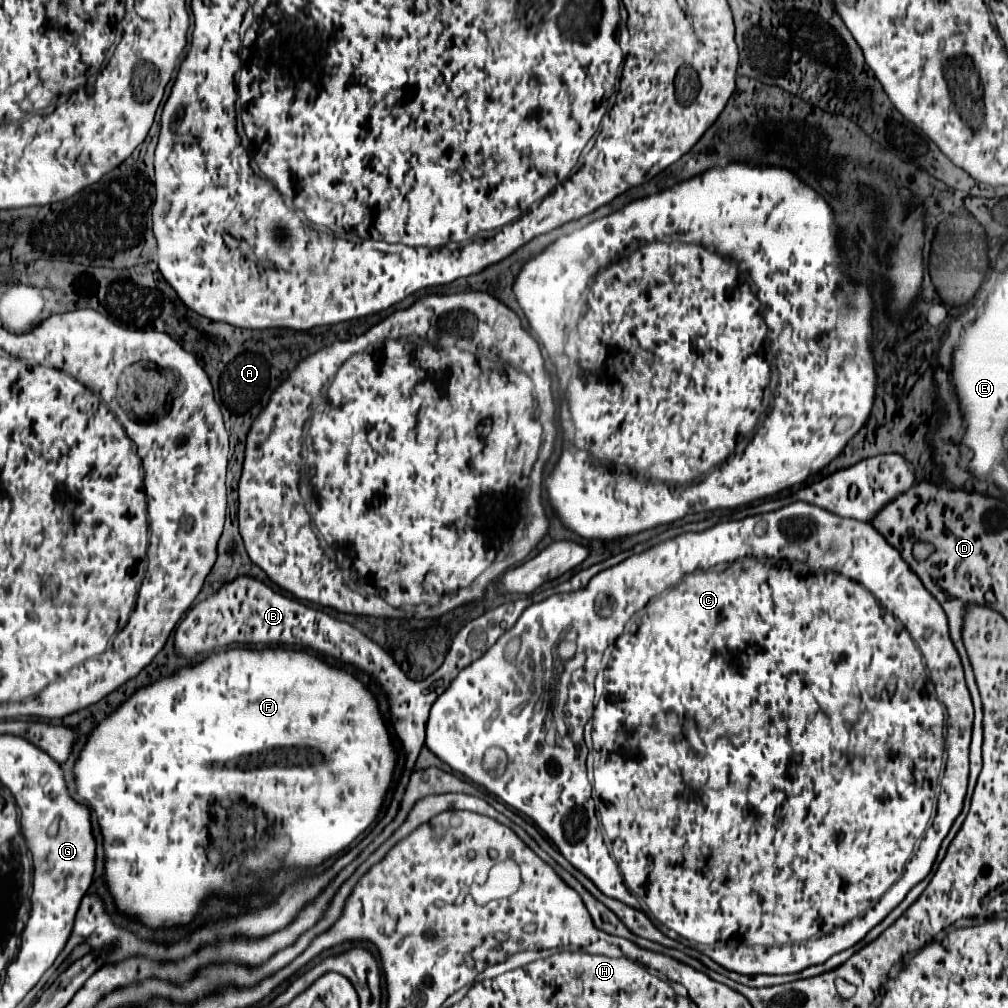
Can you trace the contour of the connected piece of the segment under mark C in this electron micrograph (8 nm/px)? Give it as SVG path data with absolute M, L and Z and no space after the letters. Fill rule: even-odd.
M795 501L795 503L791 503L791 505L785 505L785 507L781 507L781 509L777 509L777 511L771 511L771 513L761 513L761 515L753 515L753 517L745 517L745 519L741 519L741 521L729 521L729 523L719 523L719 525L715 525L715 527L711 527L711 529L705 529L705 531L701 531L701 533L685 533L685 535L679 535L679 537L675 537L675 539L669 539L669 541L665 541L665 543L659 543L659 545L655 545L655 547L651 547L651 549L647 549L647 551L643 551L643 553L639 553L639 555L631 555L631 557L629 557L629 559L625 559L625 561L621 561L621 563L619 563L619 565L615 565L615 567L609 567L609 569L605 569L605 571L601 571L601 573L597 573L597 575L595 575L595 577L593 577L593 579L591 579L591 581L589 581L589 585L587 585L587 587L583 587L583 589L579 589L579 591L573 591L573 593L557 593L557 595L551 595L551 597L547 597L547 599L545 599L545 601L541 601L541 603L533 603L533 605L529 605L529 607L527 607L527 609L525 609L525 611L523 611L523 615L521 615L521 617L519 617L519 621L517 621L517 623L515 623L515 627L511 627L511 629L509 629L509 631L507 631L507 633L503 633L503 637L499 637L499 641L497 641L497 643L495 643L495 645L493 645L493 647L491 647L491 649L489 649L489 651L485 651L485 653L483 653L483 657L479 657L479 659L477 659L477 661L473 661L473 663L471 663L471 665L467 665L467 667L465 667L465 669L461 669L461 671L459 671L459 675L457 675L457 677L455 677L455 679L453 679L453 681L451 681L451 685L449 685L449 687L447 687L447 689L445 689L445 693L441 693L441 695L439 695L439 697L437 697L437 699L435 699L435 703L433 703L433 707L431 707L431 713L429 713L429 719L427 719L427 737L425 737L425 747L427 747L427 749L429 749L429 751L431 751L431 753L433 753L433 755L435 755L435 757L439 757L439 759L441 759L441 761L443 761L443 763L447 763L447 765L449 765L449 767L451 767L451 769L453 769L453 771L457 771L457 773L461 773L461 775L463 775L463 777L467 777L467 779L469 779L469 781L473 781L473 783L477 783L477 785L483 785L483 787L485 787L485 789L487 789L487 791L489 791L489 793L495 793L495 795L497 795L497 797L501 797L501 799L503 799L503 801L505 801L505 803L507 803L507 805L511 805L511 807L513 807L513 809L517 809L517 811L521 811L521 813L525 813L525 815L527 815L527 817L528 817L528 819L529 819L529 820L530 820L530 819L531 819L531 822L532 822L532 823L533 823L533 824L535 824L535 825L536 825L536 826L537 826L537 827L539 827L539 829L543 829L543 831L545 831L545 835L547 835L547 837L549 837L549 839L551 839L551 841L553 841L553 843L555 843L555 845L557 845L557 847L559 847L559 851L561 851L561 855L563 855L563 857L565 857L565 859L567 859L567 861L569 861L569 863L571 863L571 865L573 865L573 867L575 867L575 869L579 869L579 871L583 871L583 873L585 873L585 877L589 877L589 879L591 879L591 881L593 881L593 883L595 883L595 885L597 885L597 887L599 887L599 889L601 889L601 891L603 891L603 893L605 893L605 895L607 895L607 897L613 897L613 899L617 899L617 901L621 901L621 903L625 903L625 905L629 905L629 907L635 907L635 909L643 909L643 911L645 911L645 905L647 905L647 909L649 909L649 911L651 911L651 913L653 913L653 917L655 917L655 919L657 919L657 921L661 921L661 923L663 923L663 925L665 925L665 927L669 927L669 929L673 929L673 931L675 931L675 933L679 933L679 935L681 935L681 937L682 937L682 938L683 938L683 939L685 939L685 940L687 940L687 941L688 941L688 942L689 942L689 944L690 944L690 946L691 946L691 947L692 947L692 948L694 948L694 949L696 949L696 950L698 950L698 951L699 951L699 952L701 952L701 953L705 953L705 955L707 955L707 957L711 957L711 959L713 959L713 961L715 961L715 963L719 963L719 965L721 965L721 967L725 967L725 969L729 969L729 971L737 971L737 973L743 973L743 975L759 975L759 973L771 973L771 975L775 975L775 973L797 973L797 971L803 971L803 969L807 969L807 967L811 967L811 965L819 965L819 963L825 963L825 961L827 961L827 959L829 959L829 957L833 957L833 955L835 955L835 953L839 953L839 951L845 951L845 949L849 949L849 947L853 947L853 945L855 945L855 943L857 943L857 941L861 941L861 939L863 939L863 937L865 937L865 935L867 935L867 933L869 933L869 931L871 931L871 929L873 929L873 927L875 927L875 925L877 925L877 923L881 923L881 921L883 921L883 919L885 919L885 917L887 917L887 915L889 915L889 911L891 911L891 909L895 909L895 907L897 907L897 905L899 905L899 903L901 903L901 901L903 901L903 899L905 899L905 895L907 895L907 893L909 893L909 891L911 891L911 887L915 887L915 885L917 885L917 883L919 883L919 881L923 881L923 879L925 879L925 877L927 877L927 875L929 875L929 871L931 871L931 867L933 867L933 863L935 863L935 857L937 857L937 851L939 851L939 845L941 845L941 841L943 841L943 839L945 839L945 835L947 835L947 833L949 833L949 829L951 829L951 825L953 825L953 821L955 821L955 817L957 817L957 815L959 815L959 811L961 811L961 807L963 807L963 799L965 799L965 791L967 791L967 775L969 775L969 743L971 743L971 725L973 725L973 703L971 703L971 695L969 695L969 689L967 689L967 685L965 685L965 677L963 677L963 667L961 667L961 661L959 661L959 655L957 655L957 649L955 649L955 645L953 645L953 641L951 641L951 637L949 637L949 627L947 627L947 617L945 617L945 613L943 613L943 609L941 609L941 605L939 605L939 603L937 603L937 601L935 601L935 597L931 597L931 593L927 593L927 589L925 589L925 587L923 587L923 583L921 583L921 581L919 581L919 577L915 577L915 573L911 573L911 569L909 569L909 565L907 565L907 563L905 563L905 561L903 561L903 557L901 557L901 555L899 555L899 551L897 551L897 549L893 549L893 547L891 547L891 545L889 545L889 543L887 543L887 541L885 541L885 537L883 537L883 535L881 535L881 533L879 533L879 531L877 531L877 529L875 529L875 527L871 527L871 525L869 525L869 523L865 523L865 521L851 521L851 519L845 519L845 517L835 517L835 513L827 513L827 511L825 511L825 509L819 509L819 507L817 507L817 505L807 505L807 503L803 503L803 501ZM727 631L731 631L731 633L737 633L737 635L739 635L739 637L717 637L717 635L721 635L721 633L727 633ZM561 639L569 639L569 641L575 641L575 643L577 643L577 649L579 649L579 651L583 651L583 653L585 653L585 655L589 655L589 657L591 657L591 663L589 663L589 661L587 661L587 669L597 669L597 665L599 665L599 661L597 661L597 659L601 659L601 657L603 657L603 651L605 651L605 649L607 649L607 645L611 645L611 643L613 643L613 641L615 641L615 639L617 639L617 641L615 641L615 643L613 643L613 653L611 653L611 659L609 659L609 663L607 663L607 667L605 667L605 693L603 693L603 699L599 699L599 703L597 703L597 707L595 707L595 701L594 701L594 696L595 696L595 689L594 689L594 682L595 682L595 679L596 679L596 676L597 676L597 673L596 673L596 674L594 674L594 675L593 675L593 674L592 674L592 675L590 675L590 676L589 676L589 677L587 677L587 678L584 678L584 679L582 679L582 680L579 680L579 682L574 682L574 680L573 680L573 674L572 674L572 679L571 679L571 683L570 683L570 685L569 685L569 695L568 695L568 701L567 701L567 704L566 704L566 707L565 707L565 710L564 710L564 712L565 712L565 716L566 716L566 715L570 715L570 716L578 716L578 718L580 718L580 720L581 720L581 722L582 722L582 724L583 724L583 725L585 725L585 724L586 724L586 723L587 723L587 722L589 722L589 721L590 721L590 720L591 720L591 721L593 721L593 745L595 745L595 781L593 781L593 787L592 787L592 785L591 785L591 783L590 783L590 782L589 782L589 779L587 779L587 767L586 767L586 759L587 759L587 755L588 755L588 748L587 748L587 746L586 746L586 745L585 745L585 741L583 741L583 731L581 731L581 729L579 729L579 731L571 731L571 729L569 729L569 737L563 737L563 739L559 739L559 753L551 753L551 759L549 759L549 755L547 755L547 753L541 753L541 747L543 747L543 719L545 719L545 715L547 715L547 707L549 707L549 679L551 679L551 678L552 678L552 676L553 676L553 670L554 670L554 653L553 653L553 652L554 652L554 650L555 650L555 648L557 648L557 646L558 646L558 645L559 645L559 643L560 643L560 641L561 641ZM689 647L691 647L691 649L695 649L695 647L699 647L699 649L695 649L695 661L691 661L691 665L687 665L687 681L683 681L683 685L679 685L679 689L675 689L675 693L671 693L671 697L663 697L663 701L659 701L659 699L661 699L661 697L659 697L659 695L663 695L663 691L667 691L667 689L665 689L665 687L667 687L667 681L671 681L671 673L675 673L675 669L679 669L679 667L681 667L681 661L683 661L683 657L685 657L685 655L687 655L687 651L689 651ZM937 699L939 699L939 701L941 701L941 703L943 703L943 705L945 705L945 709L947 709L947 715L949 715L949 729L947 729L947 722L946 722L946 721L945 721L945 709L944 709L944 708L943 708L943 706L942 706L942 705L941 705L941 703L940 703L940 702L939 702L939 701L937 701ZM611 737L615 737L615 745L607 745L607 741L611 741ZM489 747L499 747L499 749L503 749L503 751L505 751L505 753L507 753L507 767L505 767L505 771L503 771L503 773L501 773L501 775L491 775L491 773L489 773L489 771L487 771L487 769L485 769L485 767L483 767L483 755L485 755L485 751L487 751L487 749L489 749ZM599 817L601 817L601 823L603 823L603 829L605 829L605 835L607 835L607 843L609 843L609 847L607 847L607 843L605 843L605 839L603 839L603 831L601 831L601 825L599 825ZM925 829L927 829L927 830L926 830L926 832L927 832L927 831L931 831L931 837L925 837L925 834L926 834L926 832L925 832Z

